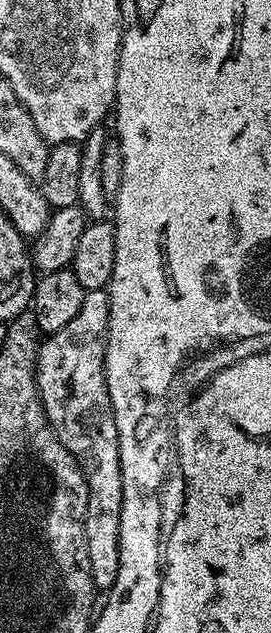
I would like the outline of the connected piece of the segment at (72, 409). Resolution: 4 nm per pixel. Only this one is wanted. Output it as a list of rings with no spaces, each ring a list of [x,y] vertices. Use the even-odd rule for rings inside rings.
[[[107,289],[89,290],[82,300],[82,310],[70,324],[58,328],[58,332],[47,335],[36,351],[36,387],[44,415],[55,432],[56,438],[76,457],[76,463],[84,471],[88,482],[88,503],[84,509],[84,539],[90,556],[90,572],[97,591],[111,590],[118,580],[120,563],[120,517],[122,516],[122,468],[118,452],[118,424],[114,424],[114,408],[110,404],[110,392],[106,388],[104,371],[104,349],[108,339],[108,317],[110,300]]]

